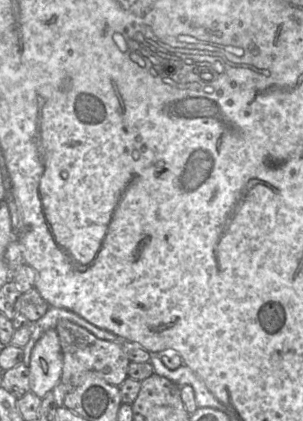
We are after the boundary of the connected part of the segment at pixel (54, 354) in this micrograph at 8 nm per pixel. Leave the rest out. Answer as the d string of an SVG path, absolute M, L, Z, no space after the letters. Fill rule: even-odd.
M54 329L39 338L31 351L30 392L43 398L60 383L63 359L60 340Z

